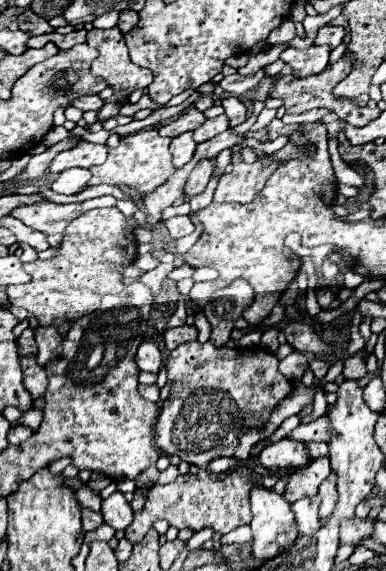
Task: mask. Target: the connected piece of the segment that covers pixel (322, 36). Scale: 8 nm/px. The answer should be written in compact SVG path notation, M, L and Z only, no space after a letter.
M322 26L316 34L314 44L316 46L326 44L326 46L330 46L330 50L334 50L342 42L342 38L344 38L344 28L342 26Z

